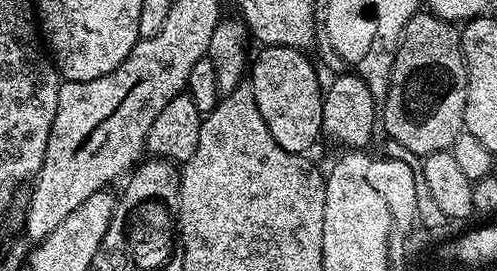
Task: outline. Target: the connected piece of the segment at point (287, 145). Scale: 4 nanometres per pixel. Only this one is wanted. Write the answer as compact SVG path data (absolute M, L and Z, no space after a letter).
M267 46L259 49L260 57L253 59L250 64L250 83L252 86L252 93L254 94L254 102L258 102L258 110L262 114L262 118L266 122L266 126L270 130L270 134L274 134L274 142L278 142L278 146L282 146L282 150L290 150L291 152L298 152L301 154L307 153L308 147L315 142L316 139L321 139L324 123L322 122L322 106L324 105L324 92L322 91L322 84L320 88L320 80L316 77L316 68L307 60L305 53L299 48L269 48Z

